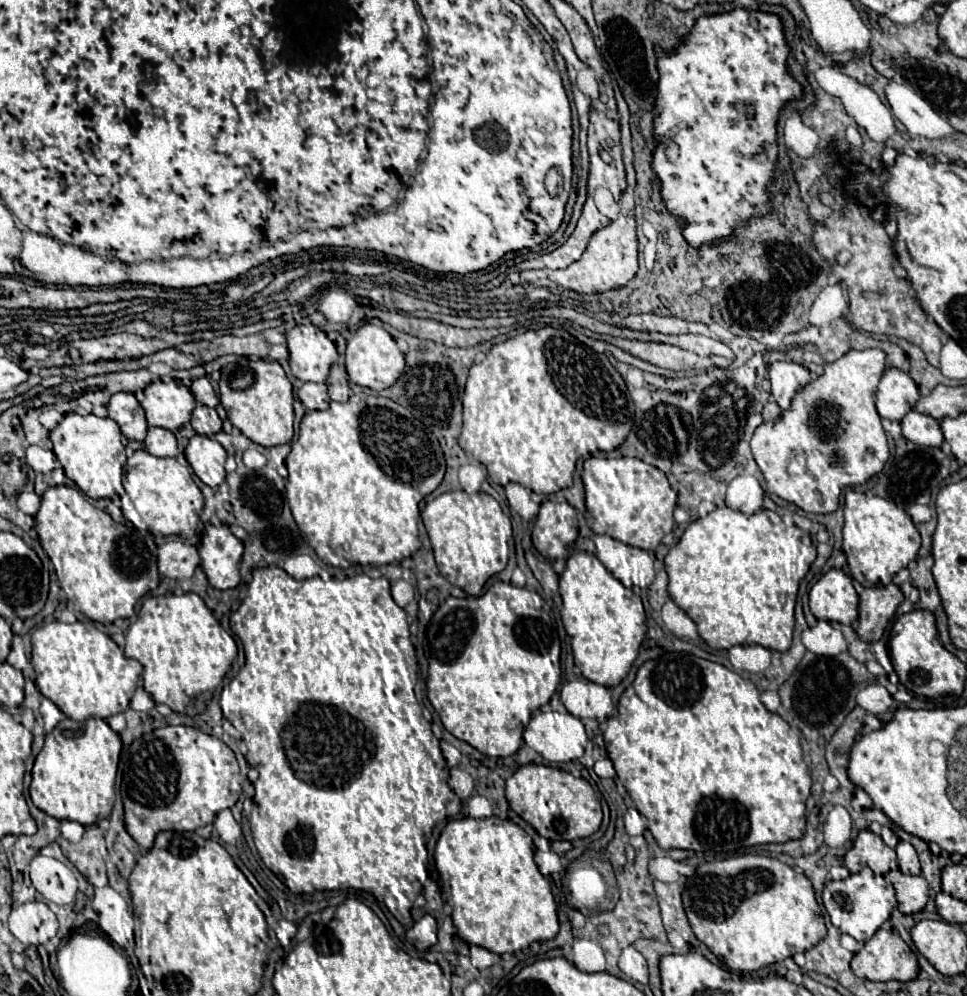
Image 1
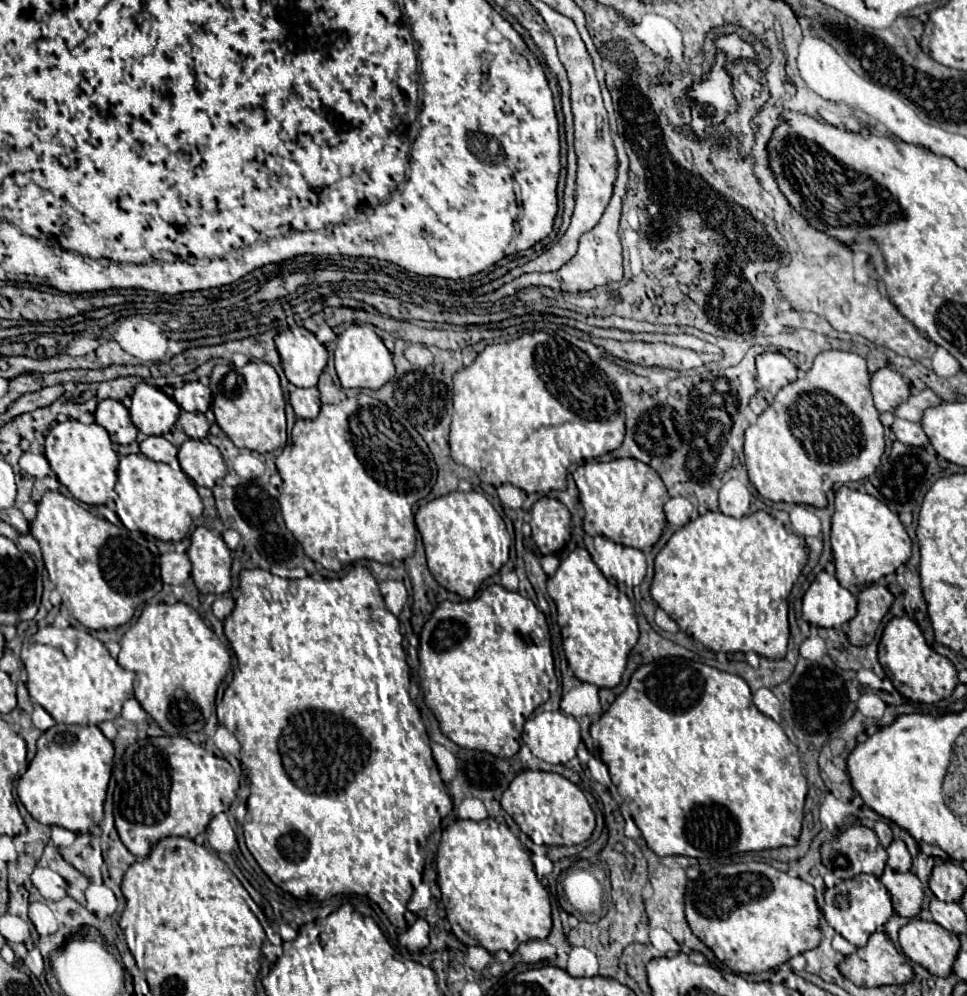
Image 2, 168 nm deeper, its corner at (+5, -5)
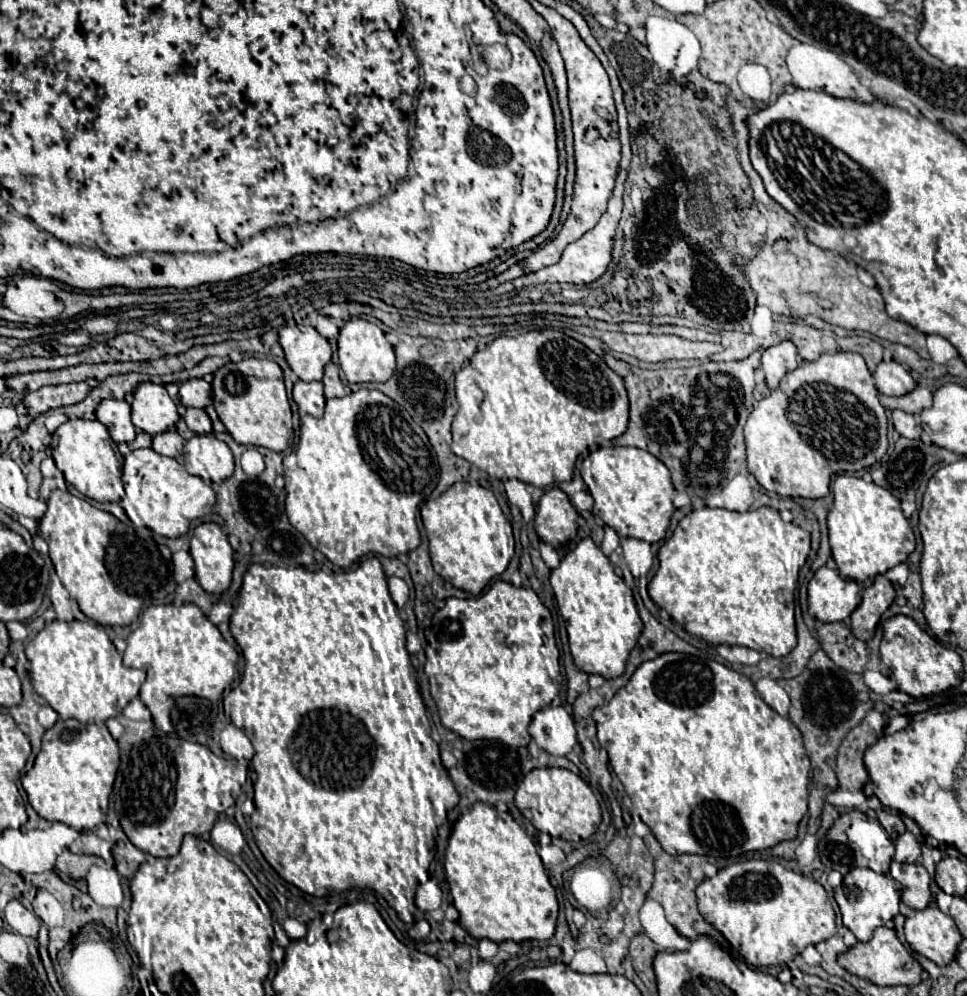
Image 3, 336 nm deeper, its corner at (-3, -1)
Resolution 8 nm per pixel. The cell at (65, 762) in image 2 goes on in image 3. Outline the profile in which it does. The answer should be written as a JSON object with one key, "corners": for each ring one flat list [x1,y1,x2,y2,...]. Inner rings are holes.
{"corners":[[60,719,44,733,42,751,34,767,22,777,22,787,40,817,66,823,76,831,94,831,106,819,118,763,118,743,106,725,82,725,74,719]]}

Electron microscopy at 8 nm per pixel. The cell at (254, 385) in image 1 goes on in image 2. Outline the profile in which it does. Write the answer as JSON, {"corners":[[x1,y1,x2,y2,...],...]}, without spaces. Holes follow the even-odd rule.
{"corners":[[222,363,212,369,210,375,210,389,212,389,212,411,216,415,216,423,228,435,228,439,238,449,250,449,258,453,270,453,286,445,286,417,284,417,284,395,280,389,278,373,268,363,246,363,244,367,236,367,232,363]]}

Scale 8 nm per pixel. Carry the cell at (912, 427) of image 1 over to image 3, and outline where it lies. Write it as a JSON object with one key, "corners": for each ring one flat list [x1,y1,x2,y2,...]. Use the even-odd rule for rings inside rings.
{"corners":[[894,411,892,423,894,423,896,431,906,439,920,439,920,435,922,435,922,427,920,427,918,419,914,415,904,413,904,411]]}

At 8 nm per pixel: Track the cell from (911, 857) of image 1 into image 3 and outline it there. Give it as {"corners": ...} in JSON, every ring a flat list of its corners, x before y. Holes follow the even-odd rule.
{"corners":[[904,833,896,839,896,855,894,859,900,863,916,863,920,857,920,843,912,833]]}

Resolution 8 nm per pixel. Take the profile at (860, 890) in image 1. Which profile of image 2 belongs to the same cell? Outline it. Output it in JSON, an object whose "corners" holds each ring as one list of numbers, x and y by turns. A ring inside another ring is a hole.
{"corners":[[856,875,850,881,842,881,840,885,826,889,824,893,826,903,824,903,824,917,828,921,830,927,834,927,844,939,848,939,850,943,854,943,856,947,864,947,864,943,868,941,868,937,882,927,892,911,892,903,890,903,890,895,888,889,880,883,880,879,874,875]]}

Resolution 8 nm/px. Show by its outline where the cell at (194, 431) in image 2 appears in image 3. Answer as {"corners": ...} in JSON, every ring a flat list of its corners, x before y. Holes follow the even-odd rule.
{"corners":[[188,409,184,415,184,421,196,435,212,433,212,421,204,409]]}

